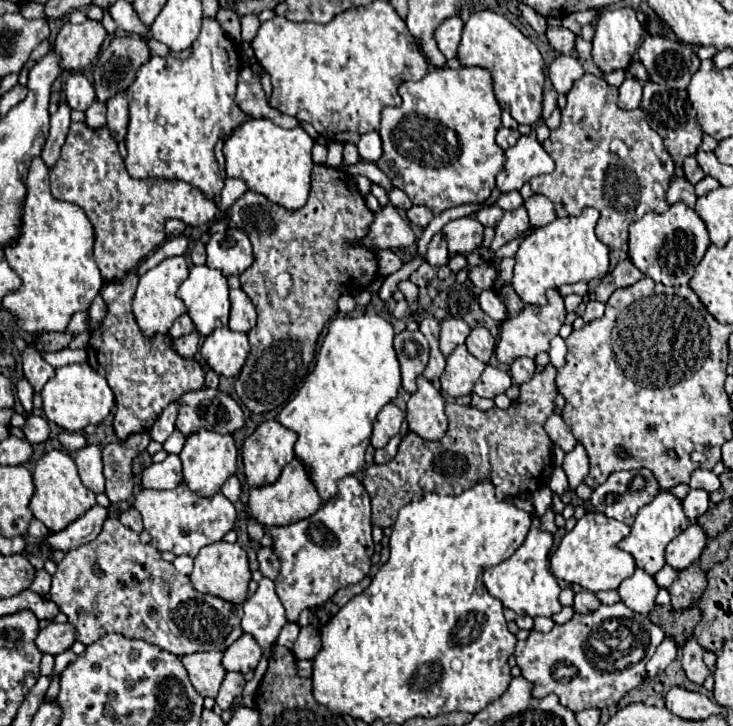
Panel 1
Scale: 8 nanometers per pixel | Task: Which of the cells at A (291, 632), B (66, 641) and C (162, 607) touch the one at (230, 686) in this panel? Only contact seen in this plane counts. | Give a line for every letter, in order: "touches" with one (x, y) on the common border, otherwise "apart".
A: apart
B: apart
C: apart

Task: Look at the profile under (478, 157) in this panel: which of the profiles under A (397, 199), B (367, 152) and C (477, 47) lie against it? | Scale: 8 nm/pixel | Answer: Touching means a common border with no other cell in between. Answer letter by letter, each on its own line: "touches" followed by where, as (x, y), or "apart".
A: touches (405, 194)
B: touches (382, 147)
C: touches (491, 80)

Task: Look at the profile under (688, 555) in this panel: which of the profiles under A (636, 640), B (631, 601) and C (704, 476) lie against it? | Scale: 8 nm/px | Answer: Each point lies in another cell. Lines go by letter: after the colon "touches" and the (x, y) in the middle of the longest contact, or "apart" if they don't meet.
A: apart
B: apart
C: apart

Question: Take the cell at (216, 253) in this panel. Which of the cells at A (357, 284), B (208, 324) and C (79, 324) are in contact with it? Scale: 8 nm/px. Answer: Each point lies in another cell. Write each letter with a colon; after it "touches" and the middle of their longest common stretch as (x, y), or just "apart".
A: touches (251, 246)
B: touches (217, 270)
C: apart

